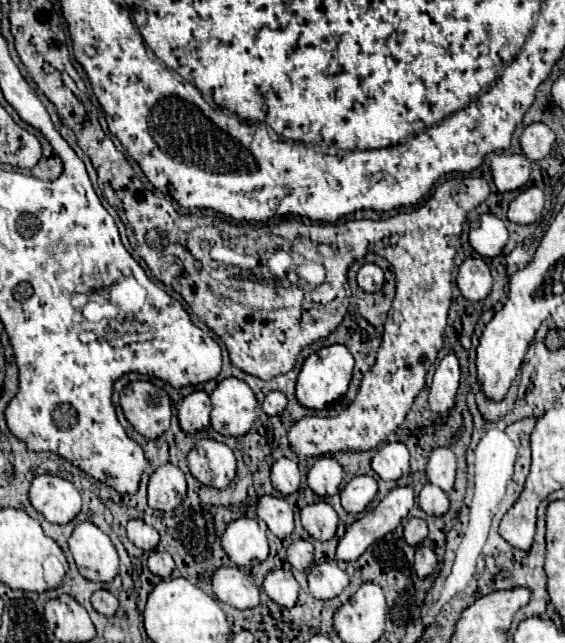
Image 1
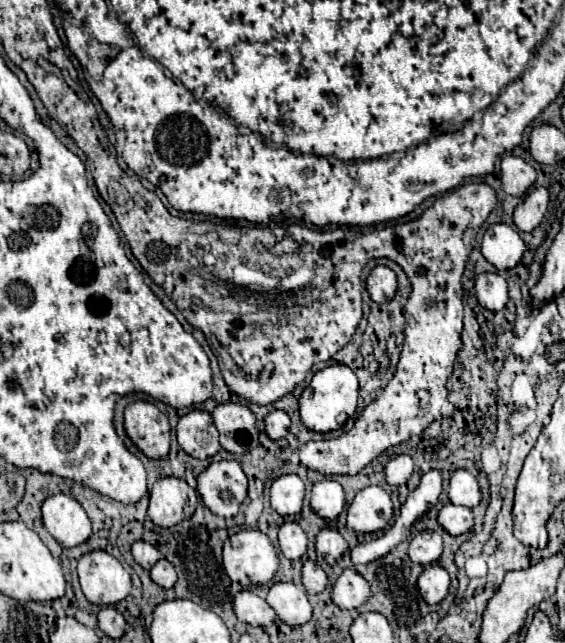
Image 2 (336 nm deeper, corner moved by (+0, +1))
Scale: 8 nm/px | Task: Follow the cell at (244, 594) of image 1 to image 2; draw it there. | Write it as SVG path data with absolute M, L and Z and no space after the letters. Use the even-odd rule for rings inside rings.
M240 590L232 600L232 608L240 622L246 622L252 626L268 626L276 620L274 610L266 604L264 598L260 598L252 590Z

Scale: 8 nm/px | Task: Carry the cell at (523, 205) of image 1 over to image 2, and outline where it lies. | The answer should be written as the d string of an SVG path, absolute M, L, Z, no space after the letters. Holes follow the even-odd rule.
M534 188L526 198L524 202L514 210L514 224L518 226L518 230L522 232L532 232L540 220L544 218L546 214L546 208L548 208L548 190L546 188Z

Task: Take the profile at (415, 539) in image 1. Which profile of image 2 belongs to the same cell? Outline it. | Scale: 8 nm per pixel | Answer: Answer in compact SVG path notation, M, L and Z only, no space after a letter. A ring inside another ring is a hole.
M424 530L424 532L416 534L410 540L408 554L410 554L412 562L418 562L422 566L434 564L442 554L442 536L434 530Z

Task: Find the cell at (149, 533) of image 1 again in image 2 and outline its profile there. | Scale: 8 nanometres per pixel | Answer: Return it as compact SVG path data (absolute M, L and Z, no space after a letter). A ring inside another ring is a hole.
M136 540L136 542L132 544L132 556L134 556L134 560L136 560L142 568L146 568L146 570L150 570L150 568L162 558L162 554L158 552L158 548L152 546L152 544L146 542L146 540Z

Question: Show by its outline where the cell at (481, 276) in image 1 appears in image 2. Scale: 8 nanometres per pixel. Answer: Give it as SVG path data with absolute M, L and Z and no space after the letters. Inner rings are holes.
M482 272L476 276L474 294L476 294L480 306L484 306L492 312L498 312L508 302L508 284L496 272Z

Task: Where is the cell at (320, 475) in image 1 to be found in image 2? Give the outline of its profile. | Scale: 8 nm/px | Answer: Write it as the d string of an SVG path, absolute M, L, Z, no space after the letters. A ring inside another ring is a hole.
M336 480L316 482L312 488L312 510L324 520L336 520L344 508L344 490Z

